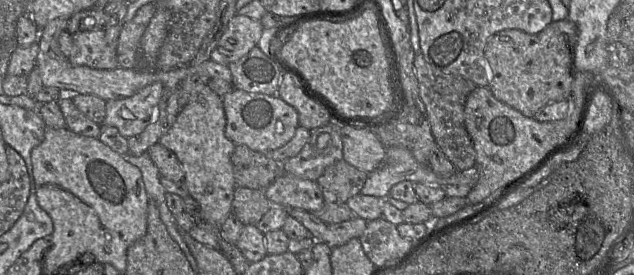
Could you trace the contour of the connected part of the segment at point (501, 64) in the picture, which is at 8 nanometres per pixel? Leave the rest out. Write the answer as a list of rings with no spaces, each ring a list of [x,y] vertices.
[[[568,18],[551,22],[537,34],[506,29],[492,35],[485,46],[485,57],[492,72],[489,88],[494,96],[527,117],[534,117],[550,103],[569,99],[577,36],[577,25]]]

